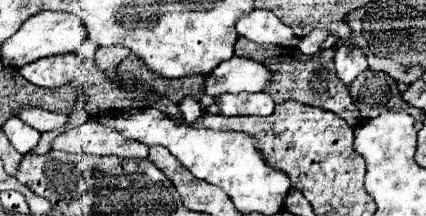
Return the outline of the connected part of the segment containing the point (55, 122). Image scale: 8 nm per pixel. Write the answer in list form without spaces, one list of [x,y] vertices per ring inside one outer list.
[[[23,107],[21,111],[17,111],[17,117],[19,117],[23,123],[35,127],[39,133],[59,129],[59,127],[63,127],[63,123],[67,123],[67,115],[49,113],[49,111],[39,109],[39,107]]]

